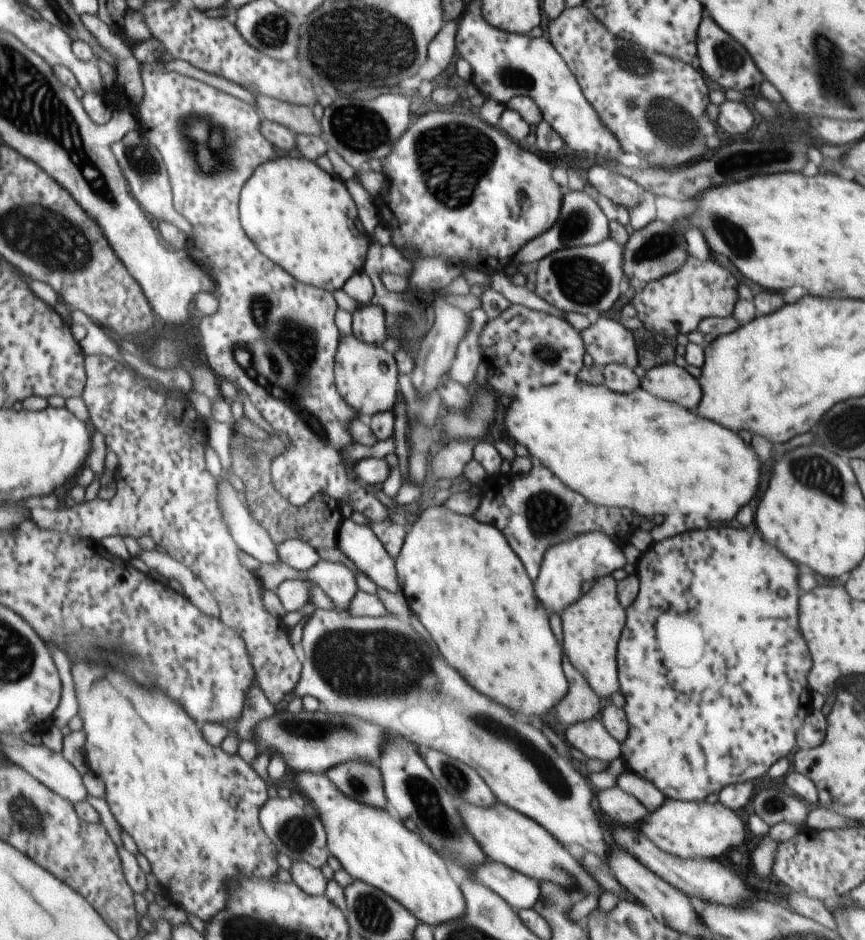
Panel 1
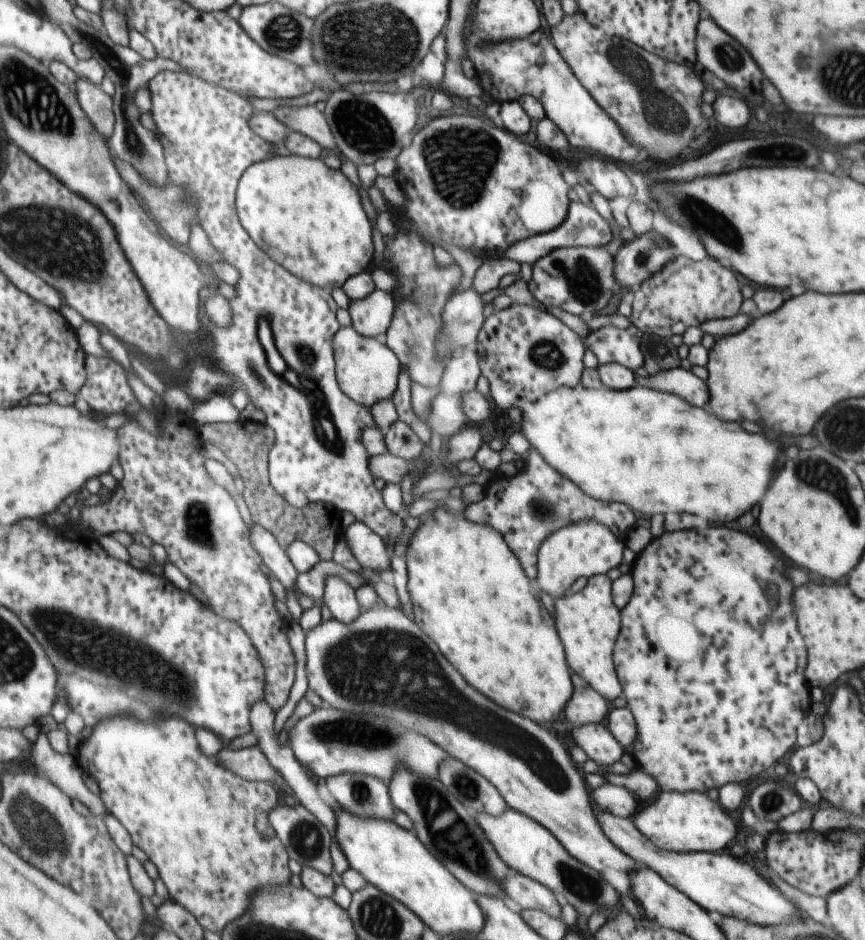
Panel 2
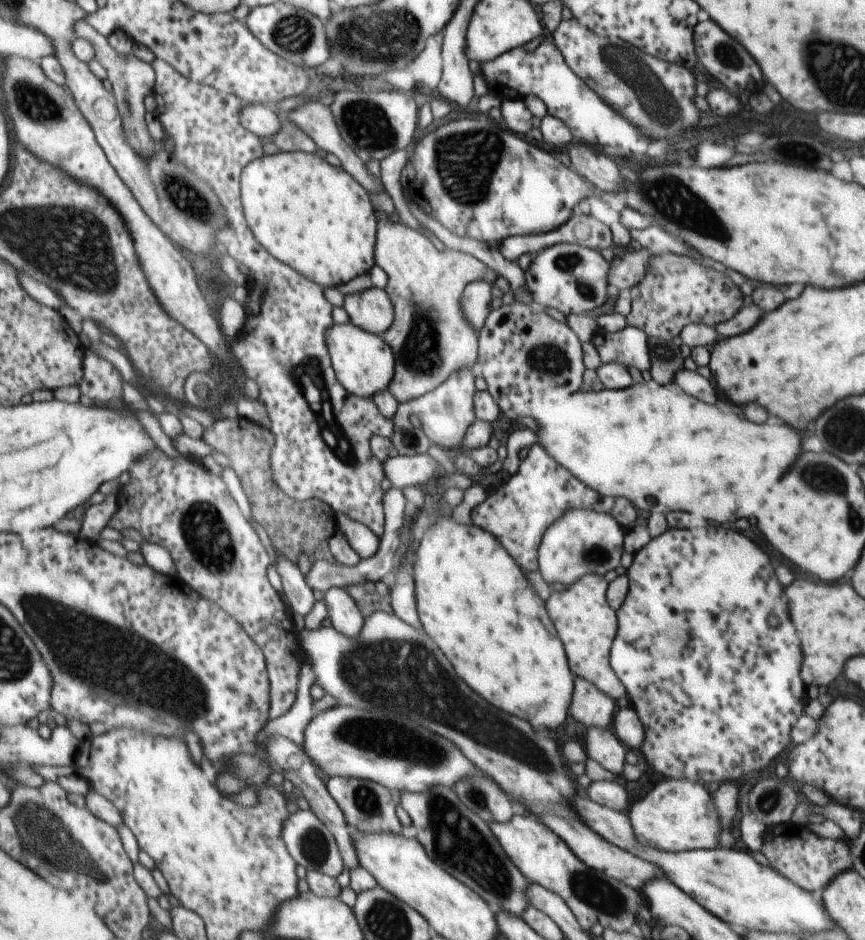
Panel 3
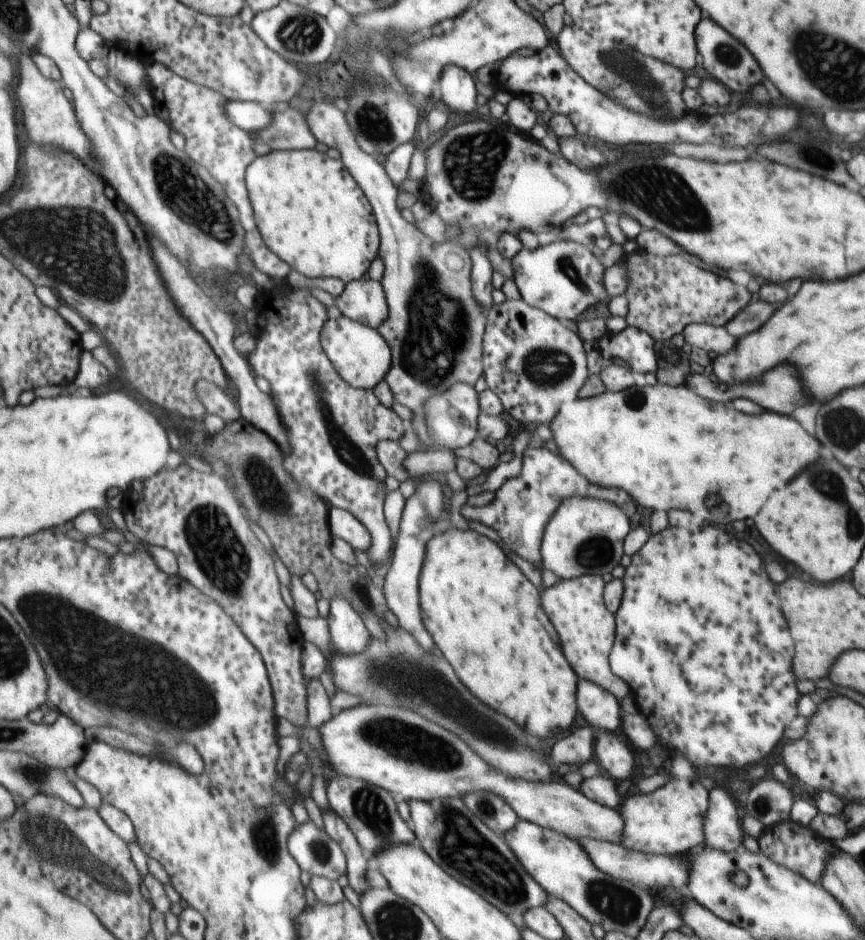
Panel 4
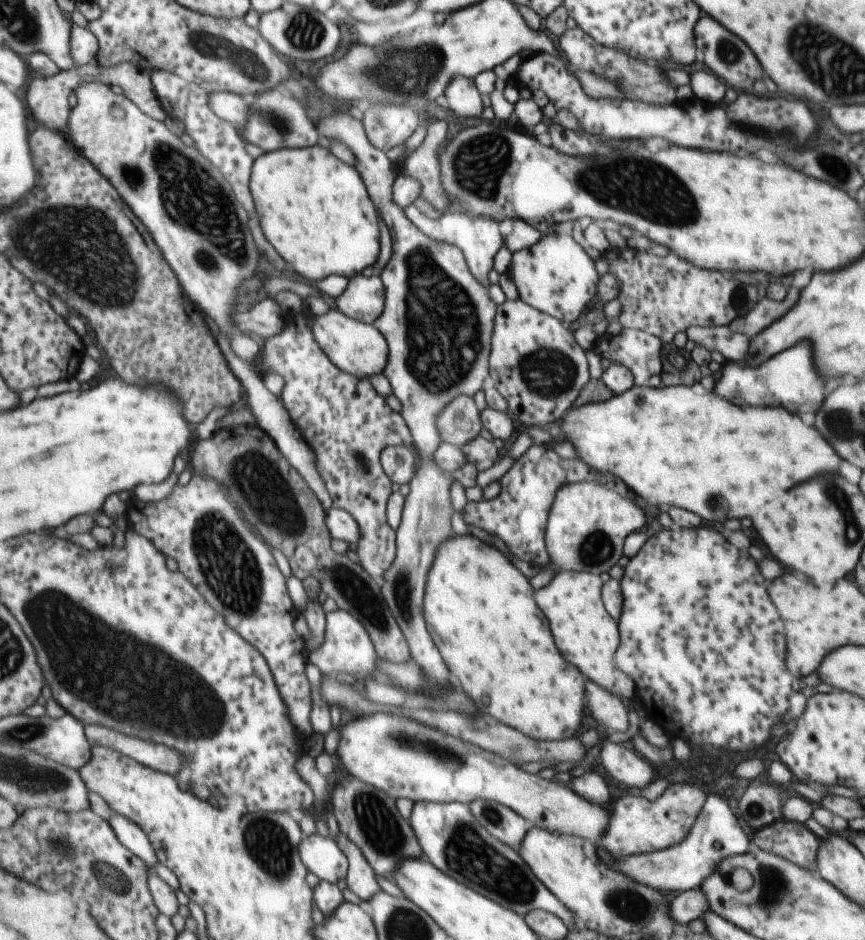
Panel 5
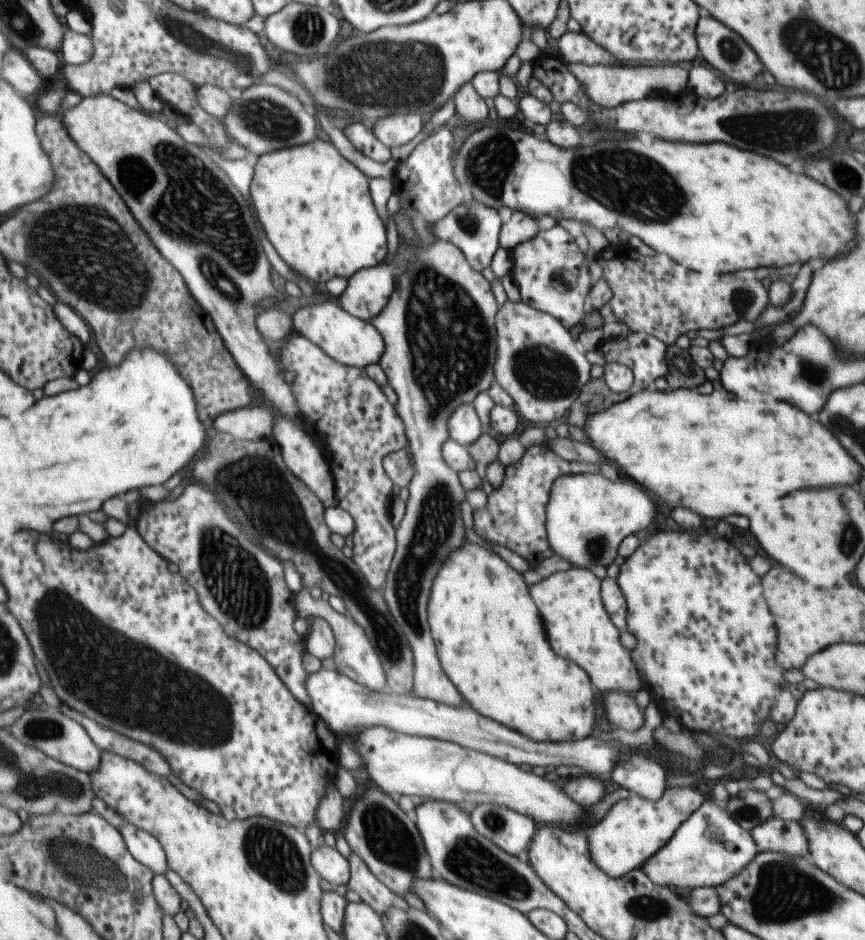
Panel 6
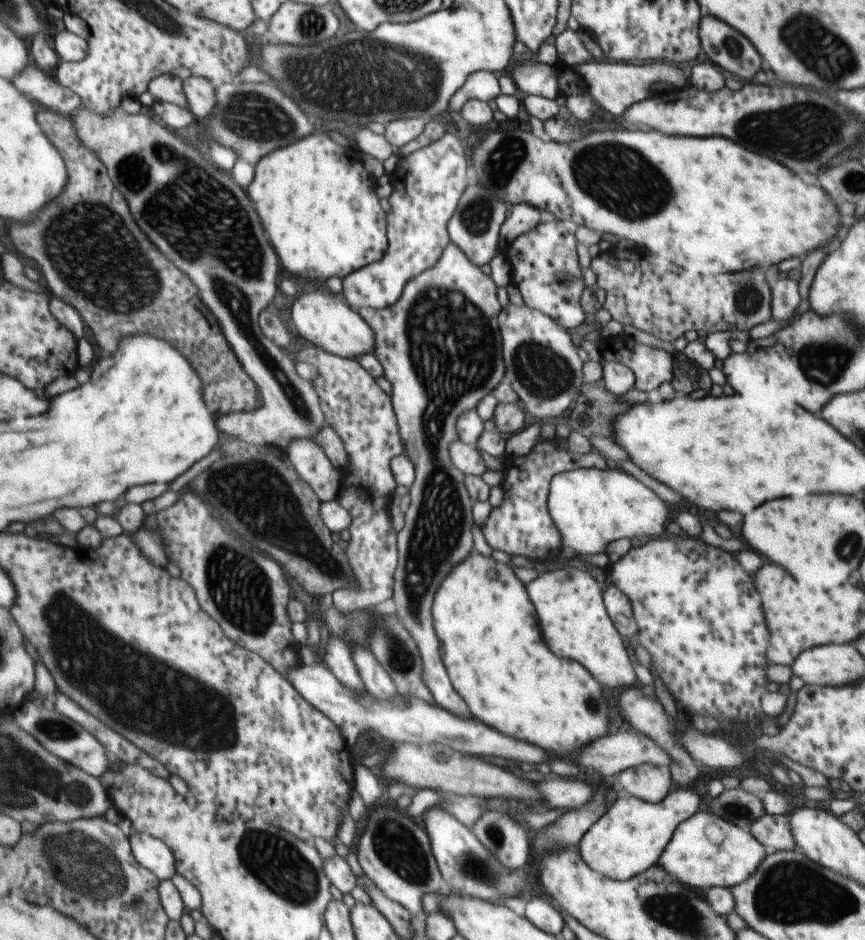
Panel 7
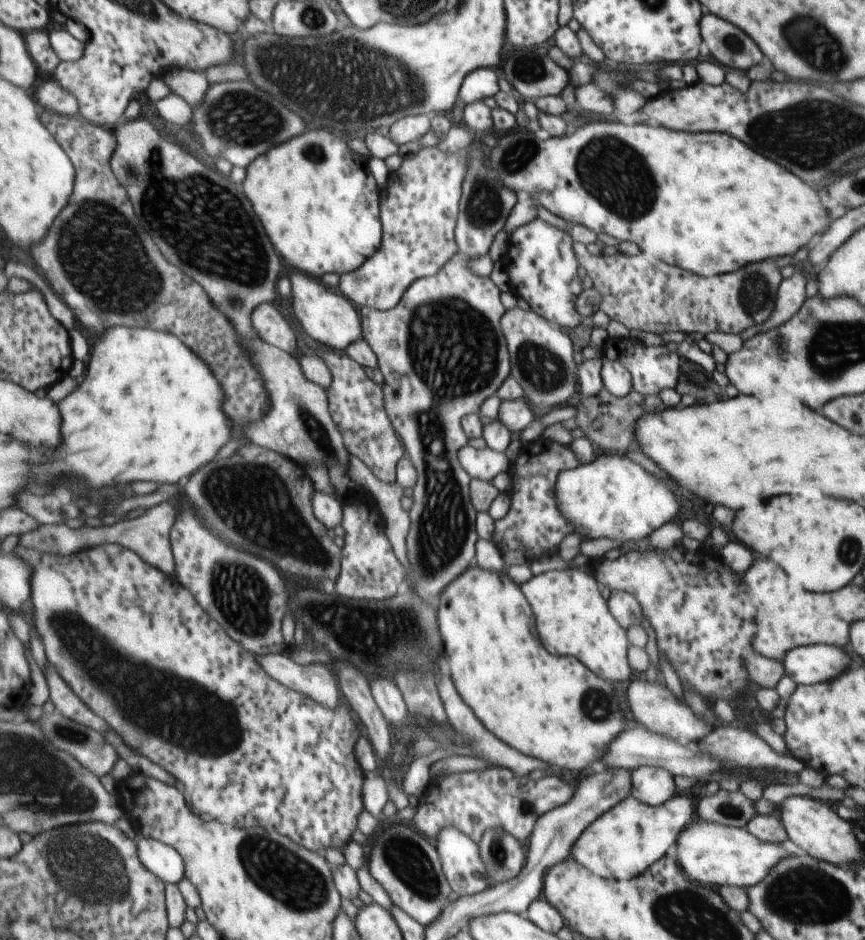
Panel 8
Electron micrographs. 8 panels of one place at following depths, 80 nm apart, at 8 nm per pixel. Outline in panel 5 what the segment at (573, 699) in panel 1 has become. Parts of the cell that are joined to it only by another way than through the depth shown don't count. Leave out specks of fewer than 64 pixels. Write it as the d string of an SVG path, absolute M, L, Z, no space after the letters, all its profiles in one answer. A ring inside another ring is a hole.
M585 682L585 706L589 710L591 718L603 728L605 732L611 728L611 732L625 732L627 730L627 706L626 702L617 695L604 691L594 682Z

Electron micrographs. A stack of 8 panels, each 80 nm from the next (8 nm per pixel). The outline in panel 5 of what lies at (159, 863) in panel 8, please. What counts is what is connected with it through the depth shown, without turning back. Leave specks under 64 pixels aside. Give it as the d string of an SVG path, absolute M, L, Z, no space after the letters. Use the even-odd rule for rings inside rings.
M113 812L109 818L114 831L118 833L119 840L122 840L127 848L130 848L141 860L144 860L151 868L155 862L160 862L156 850L147 838L147 833L141 830L135 822L131 822L129 817L125 818L124 814Z

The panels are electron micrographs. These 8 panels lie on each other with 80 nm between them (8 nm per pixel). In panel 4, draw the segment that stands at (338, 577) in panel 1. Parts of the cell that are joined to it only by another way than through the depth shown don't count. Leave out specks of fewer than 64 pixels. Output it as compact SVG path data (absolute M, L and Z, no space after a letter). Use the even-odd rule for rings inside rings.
M334 596L329 600L326 622L330 654L360 653L370 643L372 634L363 617L345 597Z

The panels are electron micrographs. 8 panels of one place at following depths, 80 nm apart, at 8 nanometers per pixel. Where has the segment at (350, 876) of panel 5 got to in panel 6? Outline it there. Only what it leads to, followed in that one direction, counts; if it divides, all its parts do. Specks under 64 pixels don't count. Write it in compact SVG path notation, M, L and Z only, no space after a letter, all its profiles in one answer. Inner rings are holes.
M352 853L348 857L349 868L353 872L352 878L347 882L347 889L357 893L362 901L369 904L379 915L382 912L387 912L387 908L401 908L407 910L409 904L405 900L393 894L387 886L382 885L369 868L363 862L363 858L359 858L357 854Z

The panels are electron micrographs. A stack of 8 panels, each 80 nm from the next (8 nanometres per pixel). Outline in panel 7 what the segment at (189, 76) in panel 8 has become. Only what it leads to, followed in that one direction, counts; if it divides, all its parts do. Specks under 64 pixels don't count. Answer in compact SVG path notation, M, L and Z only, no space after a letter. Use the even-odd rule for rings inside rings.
M193 76L184 81L188 108L199 118L207 118L209 114L213 114L217 106L217 98L215 98L217 86L218 84L202 77Z

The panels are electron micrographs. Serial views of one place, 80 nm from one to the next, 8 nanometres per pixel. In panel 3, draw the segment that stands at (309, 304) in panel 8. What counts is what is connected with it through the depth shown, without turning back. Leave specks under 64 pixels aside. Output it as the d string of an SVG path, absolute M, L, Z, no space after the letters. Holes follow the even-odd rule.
M350 321L331 327L330 331L327 331L326 339L338 379L350 393L364 399L373 399L381 391L390 388L398 359L394 349L382 336L367 332Z

